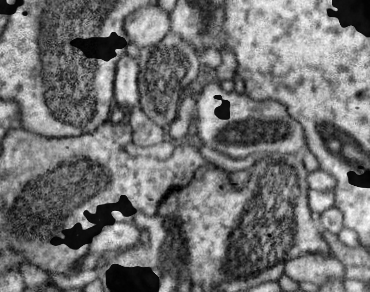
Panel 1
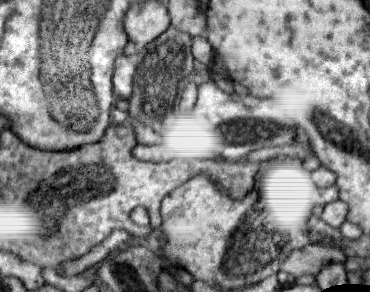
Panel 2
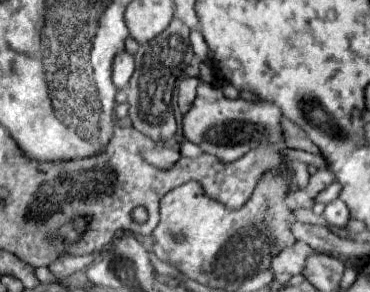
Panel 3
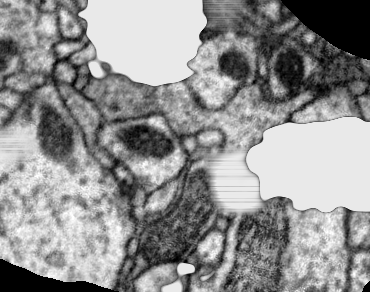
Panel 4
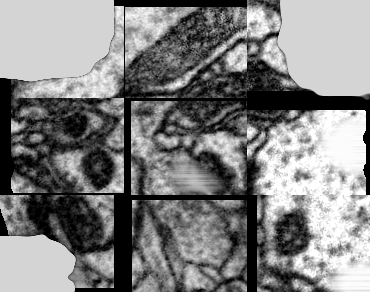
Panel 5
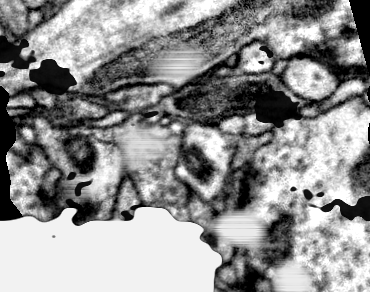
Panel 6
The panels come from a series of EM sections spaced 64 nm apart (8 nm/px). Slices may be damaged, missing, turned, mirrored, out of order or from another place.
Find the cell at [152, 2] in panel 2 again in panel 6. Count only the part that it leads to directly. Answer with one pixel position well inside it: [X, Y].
[310, 80]

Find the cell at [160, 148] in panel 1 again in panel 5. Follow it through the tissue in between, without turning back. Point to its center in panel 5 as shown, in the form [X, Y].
[169, 142]

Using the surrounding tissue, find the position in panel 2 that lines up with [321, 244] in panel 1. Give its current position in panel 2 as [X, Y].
[325, 238]

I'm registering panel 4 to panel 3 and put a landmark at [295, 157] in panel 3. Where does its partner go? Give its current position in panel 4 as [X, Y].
[89, 92]

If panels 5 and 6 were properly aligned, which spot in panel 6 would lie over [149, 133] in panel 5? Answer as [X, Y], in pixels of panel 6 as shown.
[144, 124]

